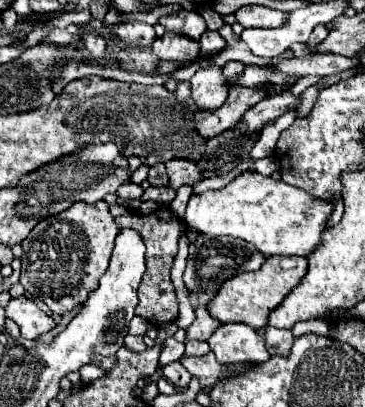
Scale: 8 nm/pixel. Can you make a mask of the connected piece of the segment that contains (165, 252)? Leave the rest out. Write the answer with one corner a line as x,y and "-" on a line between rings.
156,209
152,215
142,217
136,211
130,211
128,215
116,217
118,227
132,227
136,229
146,245
146,273
142,277
142,283
138,287
138,307
136,307
136,315
142,315
144,319
148,319
152,325
164,325
164,323
172,323
178,317
178,301
176,301
176,293
170,281
170,267
172,261
178,253
178,237
182,233
182,223
180,219
170,211
170,209

